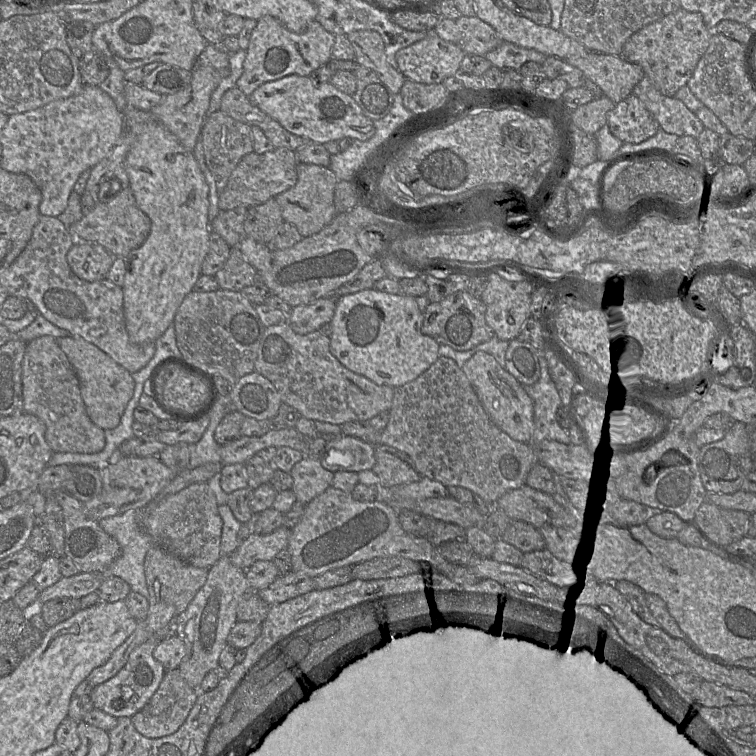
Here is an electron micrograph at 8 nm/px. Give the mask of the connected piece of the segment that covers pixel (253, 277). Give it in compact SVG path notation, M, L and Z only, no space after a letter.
M240 247L232 248L223 268L215 274L220 289L241 291L259 280L258 271L246 261Z

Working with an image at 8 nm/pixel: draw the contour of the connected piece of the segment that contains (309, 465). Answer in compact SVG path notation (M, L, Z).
M309 456L296 463L292 470L293 477L292 491L297 502L307 504L315 497L323 493L328 487L332 486L334 473L326 470L320 459Z

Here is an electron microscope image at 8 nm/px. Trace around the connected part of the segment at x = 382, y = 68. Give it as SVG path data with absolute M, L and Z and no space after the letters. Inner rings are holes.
M357 30L348 33L347 38L355 52L354 61L376 72L394 95L400 93L406 79L387 62L381 35L374 30Z

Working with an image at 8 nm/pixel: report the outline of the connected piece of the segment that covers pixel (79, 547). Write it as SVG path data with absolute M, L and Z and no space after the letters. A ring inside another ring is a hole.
M60 490L54 493L64 514L65 556L72 559L80 572L102 572L121 555L121 546L106 533L99 521L89 519L84 513L84 503Z

